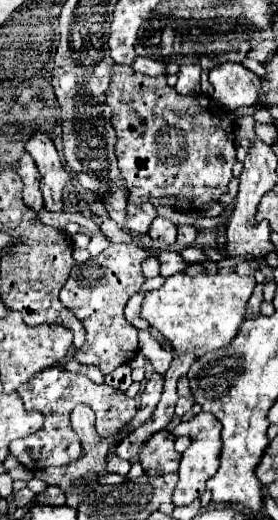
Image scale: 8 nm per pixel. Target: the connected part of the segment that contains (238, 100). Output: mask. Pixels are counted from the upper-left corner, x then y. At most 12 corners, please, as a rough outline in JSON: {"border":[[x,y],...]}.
{"border":[[240,63],[210,71],[212,99],[228,111],[258,103],[262,79]]}

